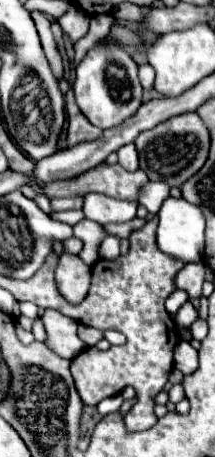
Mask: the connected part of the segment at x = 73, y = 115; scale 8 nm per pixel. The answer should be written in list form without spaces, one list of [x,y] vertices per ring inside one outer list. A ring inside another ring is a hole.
[[[67,91],[67,95],[65,95],[65,107],[67,107],[67,115],[69,115],[67,149],[75,147],[77,143],[83,143],[83,141],[95,141],[103,135],[103,131],[99,131],[97,127],[91,127],[91,123],[87,123],[85,115],[81,115],[71,91]]]

